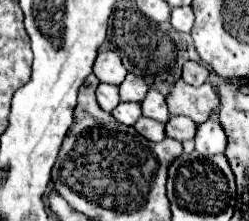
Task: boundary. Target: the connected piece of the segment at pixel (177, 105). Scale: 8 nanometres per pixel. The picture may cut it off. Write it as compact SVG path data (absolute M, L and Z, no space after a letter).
M179 79L167 97L167 105L171 115L187 115L195 123L203 123L209 119L209 113L219 107L219 99L211 83L193 87Z

